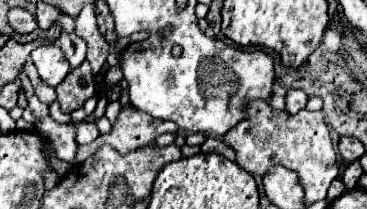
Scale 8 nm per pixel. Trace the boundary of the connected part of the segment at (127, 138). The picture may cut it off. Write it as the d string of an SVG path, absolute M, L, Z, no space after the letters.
M127 104L121 108L121 114L117 116L117 120L113 122L107 134L99 134L95 142L79 146L77 164L85 162L85 158L89 158L101 144L111 144L117 152L127 154L135 148L151 144L163 132L177 132L177 126L169 120L153 118Z

